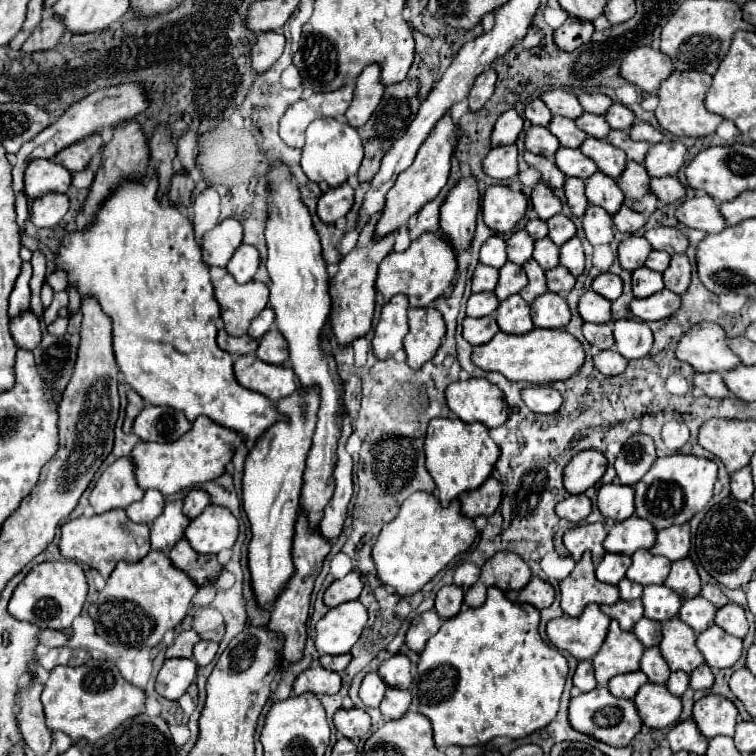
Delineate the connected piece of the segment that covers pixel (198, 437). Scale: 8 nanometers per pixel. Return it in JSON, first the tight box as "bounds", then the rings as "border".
{"bounds":[130,417,238,495],"border":[[[198,417],[192,423],[192,429],[174,443],[136,445],[136,449],[130,453],[136,465],[136,481],[144,491],[158,489],[162,495],[172,495],[182,489],[192,489],[198,483],[214,481],[220,475],[224,475],[226,465],[234,457],[236,443],[238,443],[238,435],[232,429],[212,423],[212,419],[208,417]]]}

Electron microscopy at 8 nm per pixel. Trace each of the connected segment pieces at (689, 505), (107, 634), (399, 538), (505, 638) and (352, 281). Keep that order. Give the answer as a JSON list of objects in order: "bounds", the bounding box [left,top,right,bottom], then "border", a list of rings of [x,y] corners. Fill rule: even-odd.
[{"bounds":[634,453,718,529],"border":[[[682,453],[670,457],[658,457],[650,467],[650,471],[634,487],[636,515],[648,519],[656,529],[688,523],[712,499],[716,475],[718,475],[718,465],[704,457],[682,455]]]},{"bounds":[90,551,198,647],"border":[[[150,551],[138,563],[120,561],[112,575],[106,581],[106,587],[98,593],[98,599],[90,605],[90,617],[96,625],[96,633],[112,645],[126,645],[126,647],[154,647],[162,641],[164,633],[174,629],[188,613],[192,597],[196,595],[198,587],[188,579],[188,575],[172,565],[172,561],[162,551]]]},{"bounds":[372,493,478,597],"border":[[[414,493],[402,503],[396,519],[382,527],[376,539],[376,545],[372,549],[376,577],[382,587],[392,589],[400,597],[414,595],[450,561],[468,551],[476,535],[478,531],[474,529],[472,519],[466,519],[460,513],[458,499],[448,507],[442,507],[432,493]]]},{"bounds":[410,587,568,751],"border":[[[490,587],[482,607],[466,609],[460,611],[460,615],[446,619],[440,631],[426,643],[426,649],[420,653],[420,661],[416,665],[418,673],[414,673],[410,693],[412,707],[430,719],[434,727],[434,743],[440,751],[450,745],[484,745],[498,735],[522,739],[538,729],[544,729],[556,717],[568,675],[568,663],[556,647],[542,641],[538,623],[540,613],[536,607],[526,605],[524,611],[520,603],[510,601],[498,587]]]},{"bounds":[330,213,398,345],"border":[[[374,213],[372,219],[362,227],[356,247],[348,255],[342,257],[342,261],[338,263],[338,273],[330,279],[330,297],[332,297],[332,305],[334,305],[332,315],[330,315],[332,317],[332,333],[340,345],[352,343],[356,337],[366,335],[372,327],[374,297],[376,297],[374,281],[376,281],[378,265],[392,251],[396,235],[398,235],[398,231],[394,231],[380,239],[374,237],[378,219],[380,219],[380,213]]]}]

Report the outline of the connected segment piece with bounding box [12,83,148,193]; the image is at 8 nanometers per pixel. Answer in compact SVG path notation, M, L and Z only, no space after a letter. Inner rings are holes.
M122 83L122 85L116 85L116 87L94 91L88 97L80 99L80 103L74 103L56 123L46 127L36 139L32 139L32 141L28 141L20 147L20 151L16 153L16 165L14 165L14 171L12 171L14 193L24 191L24 169L28 167L30 161L40 159L40 157L46 157L46 159L54 157L64 147L76 143L76 141L80 141L80 139L84 139L84 137L88 137L96 131L102 131L106 125L116 127L118 123L124 123L126 119L134 119L146 107L148 107L148 97L146 97L144 85L140 85L140 83Z

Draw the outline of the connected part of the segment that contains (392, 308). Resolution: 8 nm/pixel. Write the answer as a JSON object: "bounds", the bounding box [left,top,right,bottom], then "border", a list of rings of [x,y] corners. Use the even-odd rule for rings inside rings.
{"bounds":[372,295,408,359],"border":[[[396,295],[392,301],[384,305],[372,337],[372,349],[378,359],[388,359],[398,349],[402,349],[402,339],[408,333],[406,313],[408,313],[406,295]]]}

